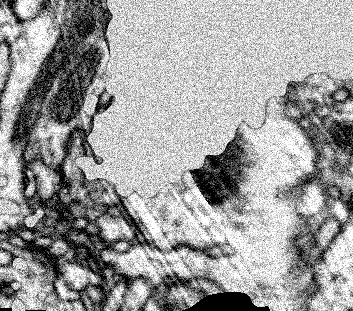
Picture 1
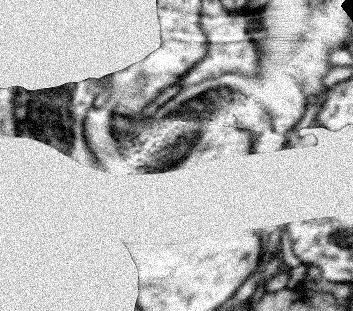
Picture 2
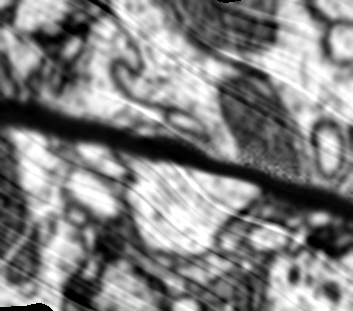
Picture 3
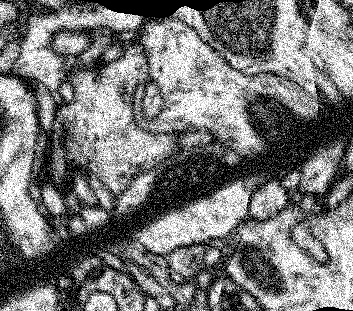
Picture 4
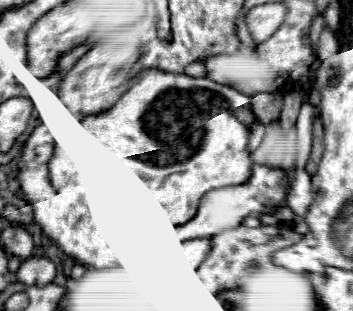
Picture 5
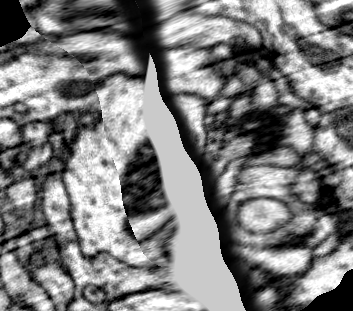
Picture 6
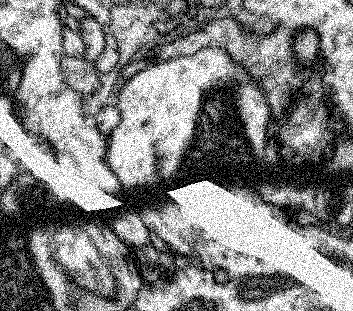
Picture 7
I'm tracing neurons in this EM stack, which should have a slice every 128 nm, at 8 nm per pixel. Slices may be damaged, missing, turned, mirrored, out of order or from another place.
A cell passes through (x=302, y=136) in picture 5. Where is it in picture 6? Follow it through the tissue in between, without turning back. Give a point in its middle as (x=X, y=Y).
(x=264, y=97)

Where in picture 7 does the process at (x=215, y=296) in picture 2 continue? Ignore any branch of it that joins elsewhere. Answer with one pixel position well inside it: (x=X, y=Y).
(x=191, y=139)

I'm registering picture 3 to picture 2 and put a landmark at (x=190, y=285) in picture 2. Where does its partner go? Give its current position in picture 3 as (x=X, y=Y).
(x=184, y=225)

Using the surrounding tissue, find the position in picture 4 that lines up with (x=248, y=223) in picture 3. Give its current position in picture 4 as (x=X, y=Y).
(x=214, y=241)

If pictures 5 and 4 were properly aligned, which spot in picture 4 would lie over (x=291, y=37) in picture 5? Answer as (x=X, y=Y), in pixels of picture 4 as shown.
(x=101, y=109)

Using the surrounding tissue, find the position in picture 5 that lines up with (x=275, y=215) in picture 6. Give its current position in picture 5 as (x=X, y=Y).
(x=273, y=12)

